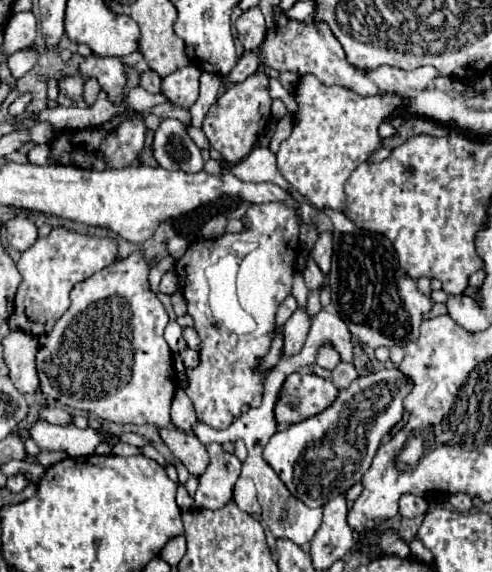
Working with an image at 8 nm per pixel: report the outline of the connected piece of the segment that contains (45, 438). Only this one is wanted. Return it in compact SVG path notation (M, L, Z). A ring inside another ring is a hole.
M35 420L27 434L37 442L43 450L65 450L69 456L91 456L95 454L95 448L103 442L111 442L115 434L111 434L107 428L93 430L87 428L75 428L75 426L57 426L49 424L45 420Z

